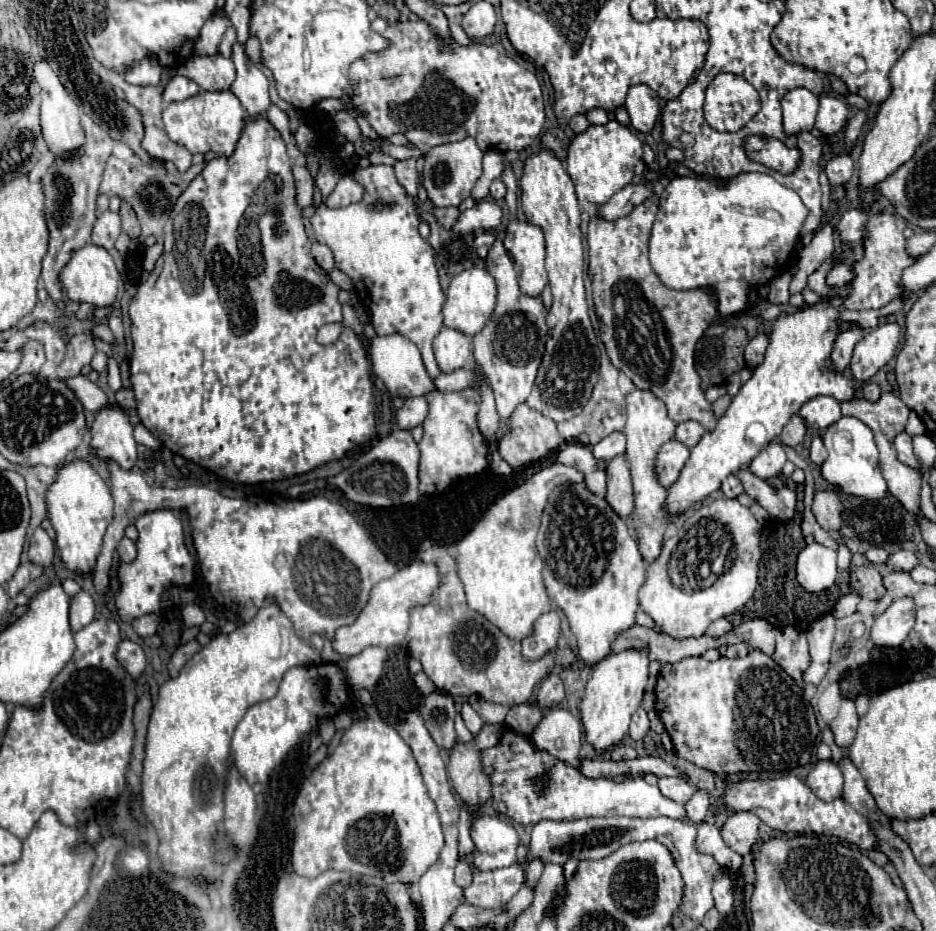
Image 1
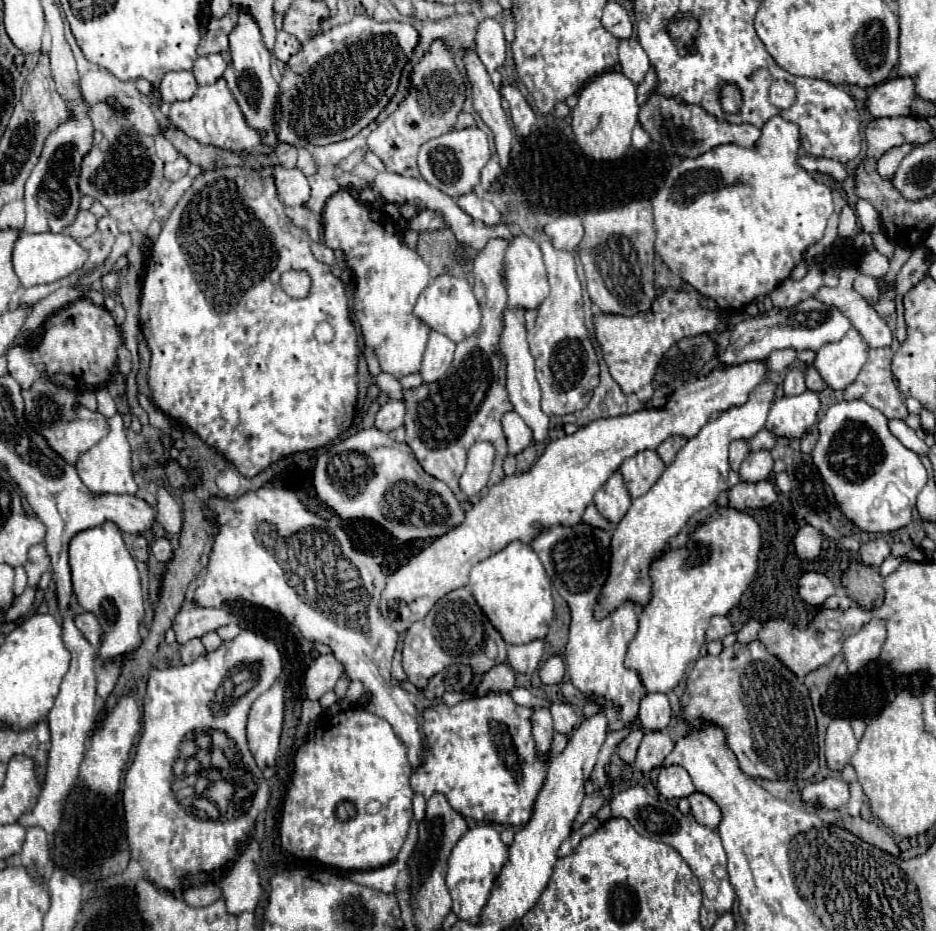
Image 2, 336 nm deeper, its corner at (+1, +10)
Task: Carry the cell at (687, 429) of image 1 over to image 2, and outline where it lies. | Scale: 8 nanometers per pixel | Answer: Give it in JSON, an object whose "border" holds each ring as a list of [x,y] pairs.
{"border":[[[673,435],[673,437],[665,439],[665,441],[657,447],[657,455],[661,457],[661,461],[663,461],[665,465],[671,465],[673,459],[675,459],[675,455],[677,455],[677,451],[679,451],[685,443],[687,443],[687,439],[683,439],[683,437],[679,437],[679,435]]]}

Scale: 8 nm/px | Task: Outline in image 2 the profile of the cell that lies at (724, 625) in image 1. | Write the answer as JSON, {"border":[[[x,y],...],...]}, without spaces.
{"border":[[[713,617],[709,623],[709,629],[707,629],[707,641],[723,639],[731,631],[733,631],[733,627],[731,627],[731,621],[727,617]]]}

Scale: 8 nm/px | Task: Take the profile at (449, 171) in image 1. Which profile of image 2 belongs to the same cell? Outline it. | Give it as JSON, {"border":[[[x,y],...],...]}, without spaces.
{"border":[[[467,127],[423,143],[419,151],[419,171],[429,185],[439,187],[443,193],[451,197],[459,197],[473,191],[473,187],[479,183],[481,169],[485,167],[489,157],[491,151],[489,151],[487,133],[481,131],[479,127]]]}

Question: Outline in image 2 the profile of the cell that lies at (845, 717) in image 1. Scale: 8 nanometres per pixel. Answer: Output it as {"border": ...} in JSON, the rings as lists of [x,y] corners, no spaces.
{"border":[[[833,719],[827,727],[825,757],[831,771],[843,771],[853,753],[857,751],[857,739],[847,719]]]}

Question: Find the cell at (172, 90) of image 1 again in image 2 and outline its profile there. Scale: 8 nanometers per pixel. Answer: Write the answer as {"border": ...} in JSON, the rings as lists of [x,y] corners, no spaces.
{"border":[[[177,71],[177,73],[167,73],[161,81],[161,99],[167,103],[175,101],[187,101],[191,95],[197,91],[197,81],[191,71]]]}

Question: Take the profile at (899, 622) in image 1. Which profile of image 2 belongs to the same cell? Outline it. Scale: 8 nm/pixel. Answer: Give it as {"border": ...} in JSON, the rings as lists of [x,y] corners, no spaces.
{"border":[[[879,619],[867,623],[859,633],[847,637],[843,643],[843,657],[849,667],[849,673],[857,673],[859,665],[875,661],[879,657],[883,641],[885,641],[885,623]]]}

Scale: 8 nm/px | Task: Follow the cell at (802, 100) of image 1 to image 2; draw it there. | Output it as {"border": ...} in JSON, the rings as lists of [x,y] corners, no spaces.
{"border":[[[771,117],[763,127],[761,127],[761,137],[753,147],[741,147],[741,145],[719,145],[705,155],[697,159],[685,159],[679,165],[675,165],[667,179],[665,185],[659,189],[659,193],[653,199],[653,215],[655,215],[655,229],[657,229],[657,241],[655,241],[655,251],[661,255],[665,265],[679,275],[683,281],[693,285],[699,293],[707,295],[713,299],[723,311],[741,311],[745,305],[749,305],[755,297],[771,293],[781,281],[785,281],[793,267],[803,259],[803,253],[807,247],[815,245],[827,227],[827,219],[833,213],[833,199],[831,199],[831,189],[823,183],[817,183],[805,169],[799,167],[797,163],[797,151],[799,151],[799,127],[795,123],[789,123],[781,117]]]}

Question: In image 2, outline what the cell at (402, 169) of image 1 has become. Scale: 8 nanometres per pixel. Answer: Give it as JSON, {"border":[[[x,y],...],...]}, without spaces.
{"border":[[[435,39],[429,45],[427,53],[423,53],[421,61],[409,71],[409,91],[405,95],[405,101],[367,137],[369,149],[385,163],[387,171],[405,177],[419,177],[417,169],[419,147],[433,137],[453,131],[457,115],[463,109],[465,95],[467,77],[455,65],[453,49],[447,47],[443,39]]]}

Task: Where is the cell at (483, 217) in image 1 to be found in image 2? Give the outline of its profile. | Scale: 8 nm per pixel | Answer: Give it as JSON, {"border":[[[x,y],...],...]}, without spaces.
{"border":[[[421,211],[417,217],[413,217],[413,219],[409,221],[409,227],[411,227],[413,231],[421,233],[421,231],[435,231],[435,229],[441,229],[441,227],[445,227],[445,225],[443,225],[443,221],[435,215],[435,211]]]}

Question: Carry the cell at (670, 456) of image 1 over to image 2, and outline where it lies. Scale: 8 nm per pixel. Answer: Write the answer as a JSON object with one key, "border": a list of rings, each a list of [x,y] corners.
{"border":[[[647,449],[647,451],[641,451],[639,455],[627,459],[619,467],[619,473],[623,475],[629,495],[641,497],[655,485],[655,481],[661,477],[663,469],[665,469],[665,463],[659,459],[659,455],[651,449]]]}

